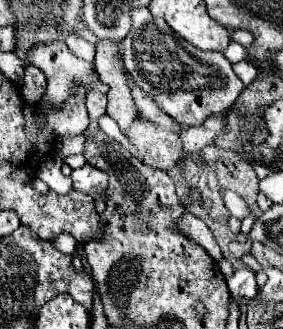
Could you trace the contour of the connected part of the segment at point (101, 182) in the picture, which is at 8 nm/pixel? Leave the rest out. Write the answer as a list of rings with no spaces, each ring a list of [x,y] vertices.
[[[86,163],[82,169],[73,170],[70,177],[72,177],[74,191],[82,191],[94,199],[102,197],[108,185],[108,175],[90,163]]]

